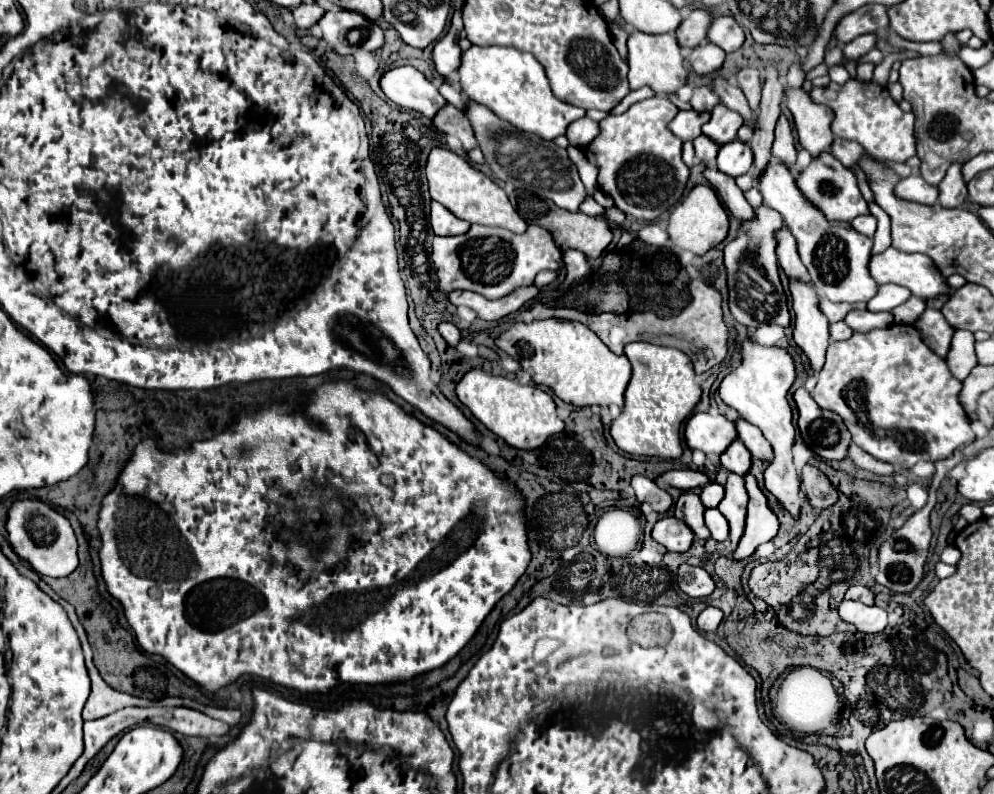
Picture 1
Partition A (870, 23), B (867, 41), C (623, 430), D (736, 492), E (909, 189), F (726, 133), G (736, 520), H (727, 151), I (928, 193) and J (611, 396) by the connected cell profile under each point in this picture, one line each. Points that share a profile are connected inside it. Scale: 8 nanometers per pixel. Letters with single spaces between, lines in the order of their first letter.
A
B
C
D G
E I
F
H
J

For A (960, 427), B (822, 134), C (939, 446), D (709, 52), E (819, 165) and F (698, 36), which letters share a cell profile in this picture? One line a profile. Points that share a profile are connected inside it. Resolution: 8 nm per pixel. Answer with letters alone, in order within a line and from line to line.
A C
B
D
E
F

